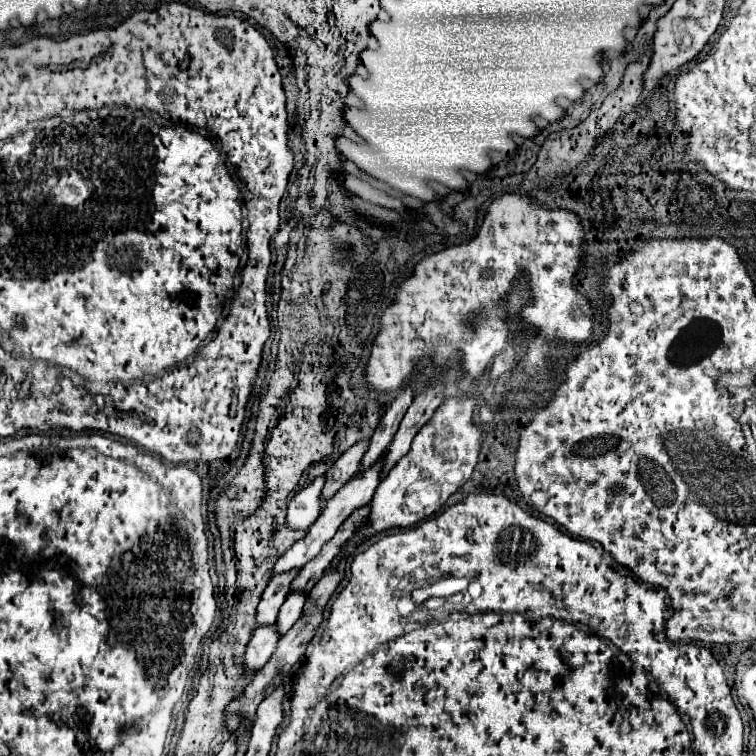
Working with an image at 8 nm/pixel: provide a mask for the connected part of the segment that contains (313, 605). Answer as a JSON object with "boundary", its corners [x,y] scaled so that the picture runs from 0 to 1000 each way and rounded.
{"boundary":[[[464,724],[464,729],[459,729],[459,734],[454,737],[454,745],[451,745],[451,753],[448,753],[448,755],[438,755],[438,758],[433,758],[427,766],[422,766],[422,771],[419,771],[419,774],[411,779],[411,784],[409,784],[409,795],[403,798],[401,816],[396,819],[396,824],[393,824],[390,829],[385,829],[385,832],[369,845],[366,858],[364,858],[364,864],[358,866],[358,872],[351,877],[351,882],[348,882],[345,888],[340,888],[337,896],[335,896],[335,901],[300,933],[300,938],[298,938],[298,948],[300,948],[298,962],[300,962],[303,970],[308,970],[308,967],[316,962],[316,956],[321,956],[324,951],[335,951],[335,948],[337,948],[337,940],[340,940],[340,935],[343,935],[343,930],[345,930],[353,919],[358,919],[374,901],[382,898],[385,882],[403,866],[406,851],[411,848],[411,843],[417,840],[417,832],[419,832],[422,824],[425,824],[427,803],[430,803],[430,798],[435,795],[435,790],[443,784],[443,779],[446,779],[446,774],[448,774],[448,769],[451,769],[451,763],[454,763],[456,739],[459,739],[467,729],[470,729],[470,724]]]}

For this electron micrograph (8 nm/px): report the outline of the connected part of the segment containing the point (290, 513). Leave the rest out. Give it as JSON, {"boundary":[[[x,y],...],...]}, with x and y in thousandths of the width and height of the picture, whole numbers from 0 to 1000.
{"boundary":[[[422,631],[417,634],[411,642],[406,642],[403,647],[398,647],[385,663],[382,663],[382,673],[380,673],[380,697],[388,702],[396,700],[409,700],[417,687],[425,679],[425,647],[427,647],[430,634]]]}

